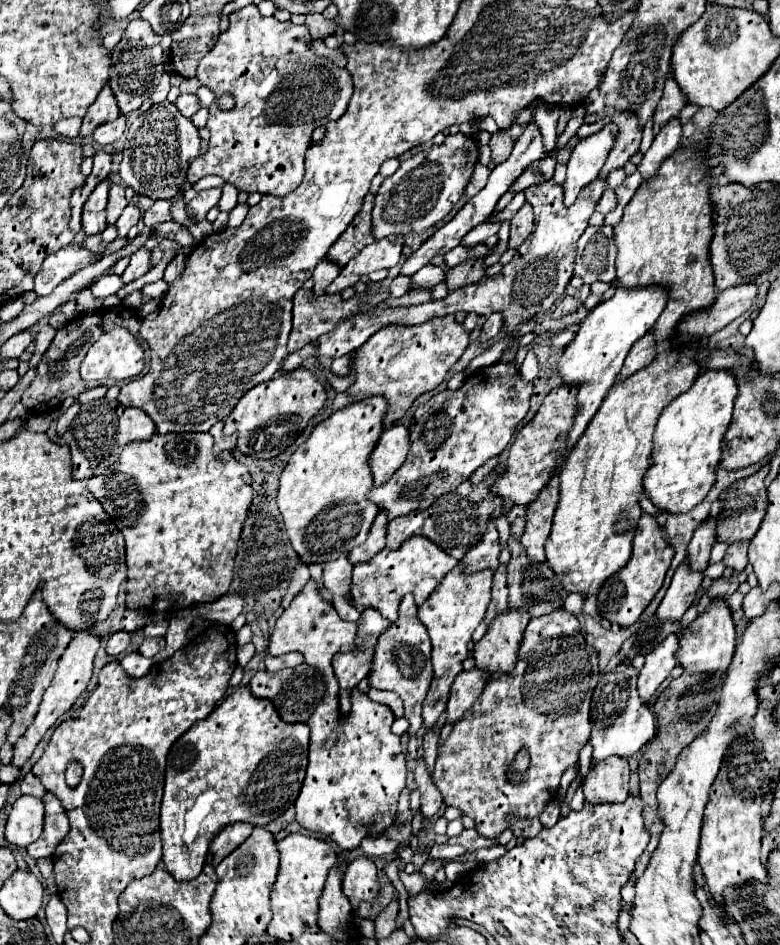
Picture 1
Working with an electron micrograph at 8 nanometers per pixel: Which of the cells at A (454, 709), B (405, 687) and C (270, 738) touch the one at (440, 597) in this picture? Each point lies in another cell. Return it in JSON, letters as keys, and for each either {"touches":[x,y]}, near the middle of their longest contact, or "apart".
{"A":{"touches":[450,689]},"B":{"touches":[431,663]},"C":"apart"}

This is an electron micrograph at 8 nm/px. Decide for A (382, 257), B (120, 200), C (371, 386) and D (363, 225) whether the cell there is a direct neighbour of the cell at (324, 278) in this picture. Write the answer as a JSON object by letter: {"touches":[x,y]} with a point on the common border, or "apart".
{"A":{"touches":[333,279]},"B":"apart","C":"apart","D":{"touches":[333,262]}}

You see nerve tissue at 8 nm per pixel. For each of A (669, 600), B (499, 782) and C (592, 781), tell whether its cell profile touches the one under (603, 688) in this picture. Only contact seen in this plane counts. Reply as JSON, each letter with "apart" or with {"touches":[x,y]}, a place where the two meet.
{"A":"apart","B":{"touches":[590,707]},"C":{"touches":[610,757]}}

